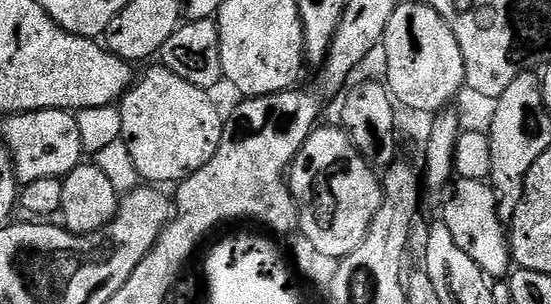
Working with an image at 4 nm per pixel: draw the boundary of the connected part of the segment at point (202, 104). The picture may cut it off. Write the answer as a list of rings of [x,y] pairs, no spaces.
[[[160,63],[135,78],[132,88],[120,98],[118,108],[122,115],[122,140],[129,148],[141,182],[179,183],[194,175],[194,171],[206,167],[210,159],[214,159],[222,143],[226,117],[223,112],[220,114],[219,107],[212,102],[212,96],[209,90],[194,87],[194,83],[186,83],[182,75],[174,75],[174,71],[164,68]]]

